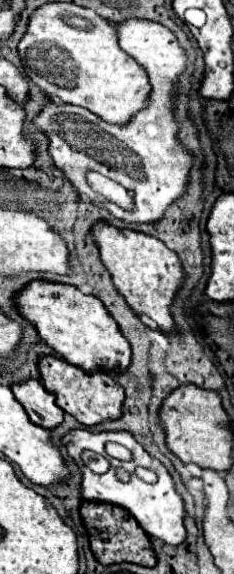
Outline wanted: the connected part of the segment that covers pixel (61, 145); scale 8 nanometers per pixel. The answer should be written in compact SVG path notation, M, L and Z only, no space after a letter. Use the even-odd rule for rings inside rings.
M127 19L113 25L117 31L119 47L147 71L147 77L151 81L151 97L147 97L147 107L135 113L127 125L119 127L105 123L89 109L49 101L31 121L31 127L47 135L49 155L53 163L59 165L59 171L65 173L65 177L73 183L73 187L79 193L85 193L93 205L105 207L113 217L123 219L127 223L149 223L161 219L165 209L183 193L187 173L191 167L191 155L179 145L175 137L177 125L171 117L175 81L185 69L187 59L185 51L177 43L177 37L167 27L155 21ZM69 149L89 155L93 159L91 163L93 171L103 173L105 177L121 183L127 191L131 191L135 209L125 211L115 203L111 203L109 199L105 199L103 195L95 195L85 181L85 171L91 169L73 169L73 163L69 163Z

